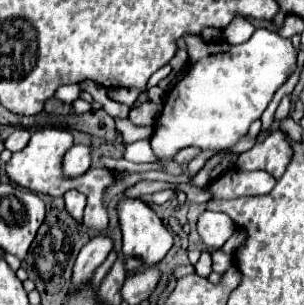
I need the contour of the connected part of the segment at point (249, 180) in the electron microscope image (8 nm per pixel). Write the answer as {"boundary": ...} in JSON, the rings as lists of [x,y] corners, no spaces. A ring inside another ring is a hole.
{"boundary":[[[230,169],[216,181],[208,183],[214,199],[236,199],[242,195],[266,195],[276,179],[264,171],[238,171]]]}

